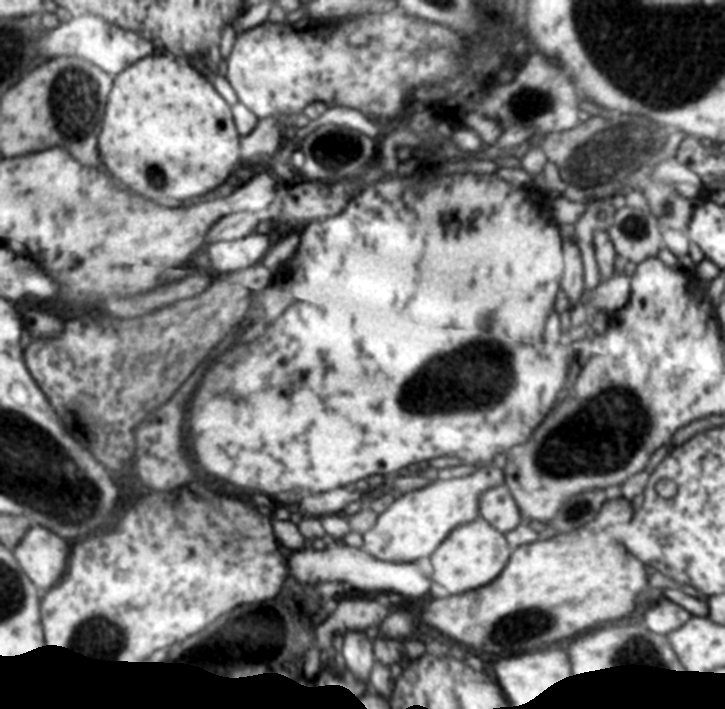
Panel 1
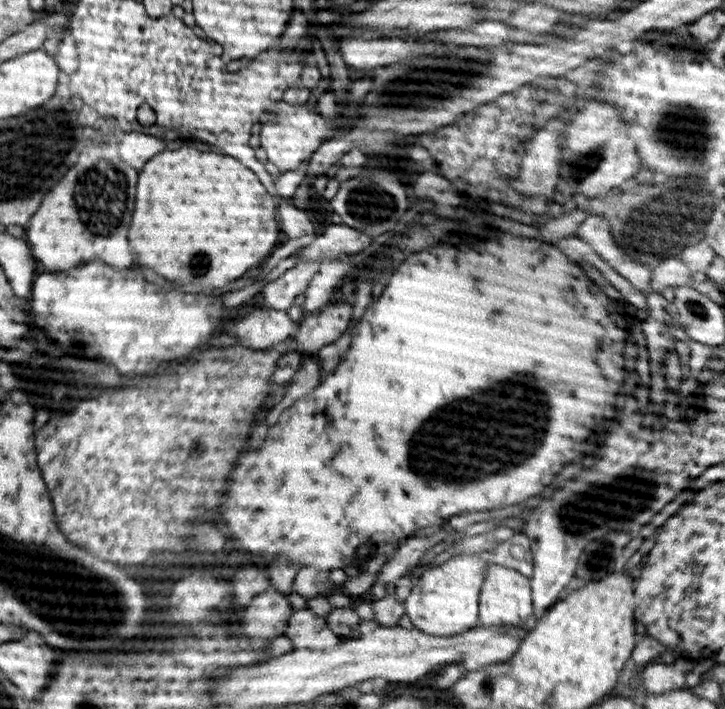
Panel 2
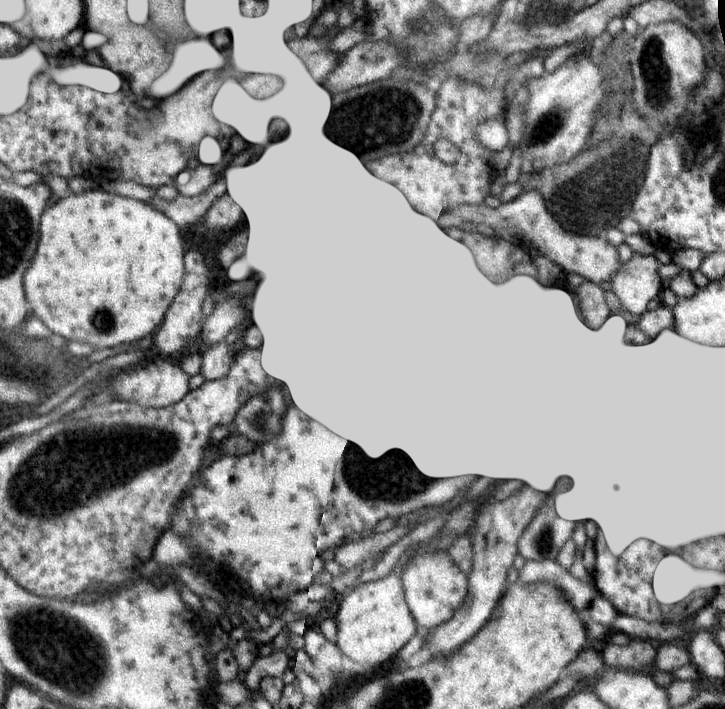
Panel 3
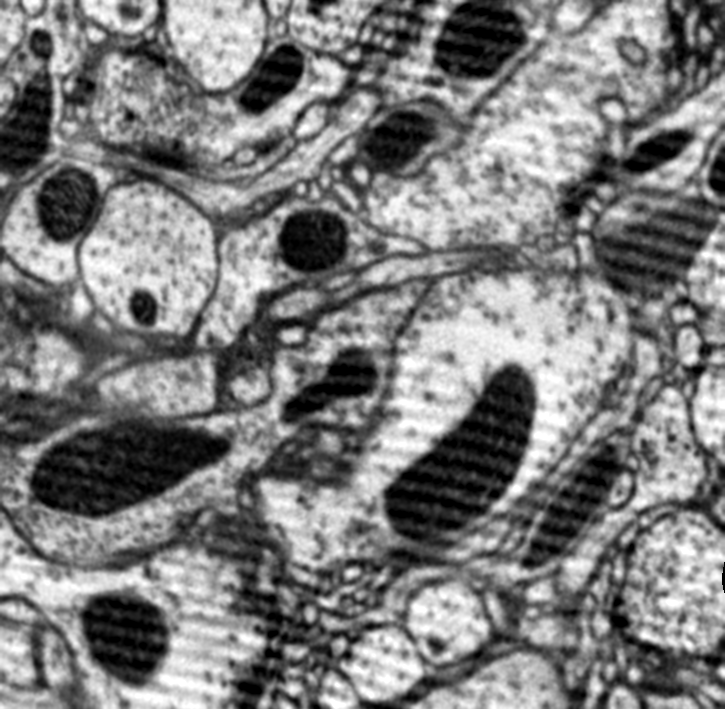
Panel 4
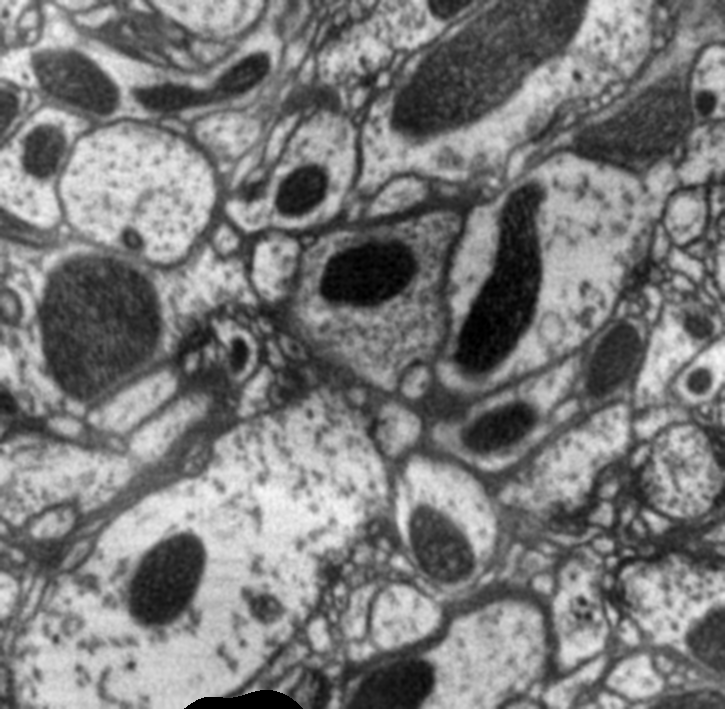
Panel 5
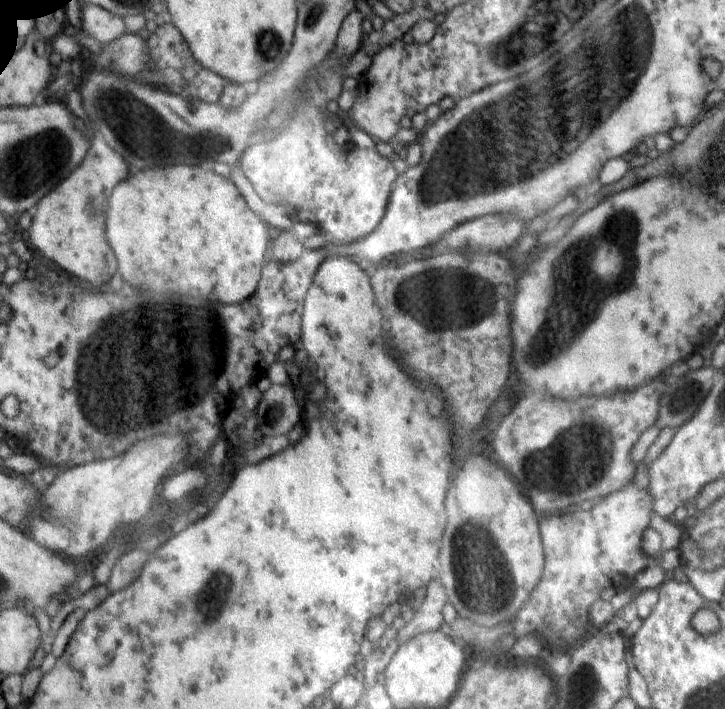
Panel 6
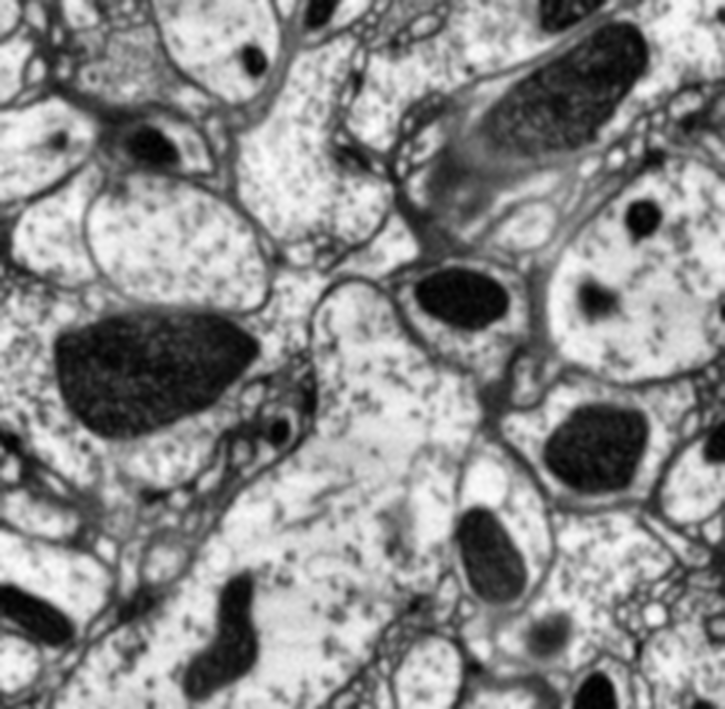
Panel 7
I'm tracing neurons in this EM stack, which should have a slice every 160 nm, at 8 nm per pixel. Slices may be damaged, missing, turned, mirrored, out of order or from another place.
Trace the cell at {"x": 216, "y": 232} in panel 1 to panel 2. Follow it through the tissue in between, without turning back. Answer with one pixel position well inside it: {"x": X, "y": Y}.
{"x": 280, "y": 294}

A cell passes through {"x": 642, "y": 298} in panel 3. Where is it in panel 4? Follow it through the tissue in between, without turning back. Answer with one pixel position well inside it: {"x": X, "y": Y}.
{"x": 690, "y": 350}

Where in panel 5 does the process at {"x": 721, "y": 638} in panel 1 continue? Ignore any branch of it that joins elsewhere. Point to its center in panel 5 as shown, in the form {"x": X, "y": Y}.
{"x": 636, "y": 676}

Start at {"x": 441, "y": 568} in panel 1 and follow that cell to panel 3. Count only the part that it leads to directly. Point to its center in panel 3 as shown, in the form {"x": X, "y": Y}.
{"x": 435, "y": 587}

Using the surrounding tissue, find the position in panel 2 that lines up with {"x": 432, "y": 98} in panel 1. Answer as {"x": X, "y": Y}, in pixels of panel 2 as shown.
{"x": 451, "y": 160}

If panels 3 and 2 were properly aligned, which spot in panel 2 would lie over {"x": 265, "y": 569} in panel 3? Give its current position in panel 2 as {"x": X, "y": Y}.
{"x": 341, "y": 520}

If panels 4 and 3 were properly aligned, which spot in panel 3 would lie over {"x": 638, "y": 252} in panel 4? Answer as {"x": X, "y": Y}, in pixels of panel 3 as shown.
{"x": 588, "y": 189}

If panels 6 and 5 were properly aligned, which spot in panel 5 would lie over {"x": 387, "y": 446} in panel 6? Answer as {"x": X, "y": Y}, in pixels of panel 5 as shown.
{"x": 346, "y": 407}

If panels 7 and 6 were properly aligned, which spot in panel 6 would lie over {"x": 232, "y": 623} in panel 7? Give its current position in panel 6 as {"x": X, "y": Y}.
{"x": 219, "y": 619}

